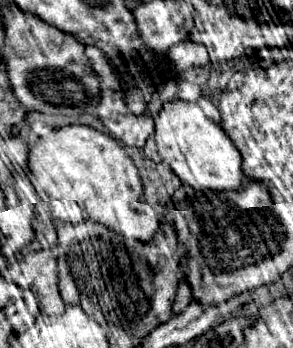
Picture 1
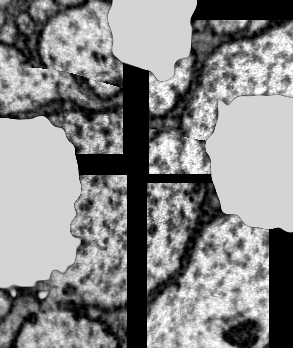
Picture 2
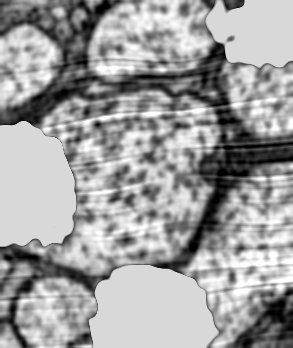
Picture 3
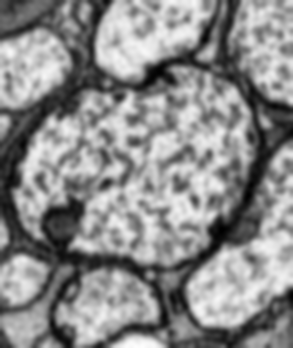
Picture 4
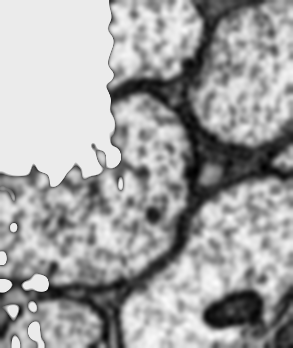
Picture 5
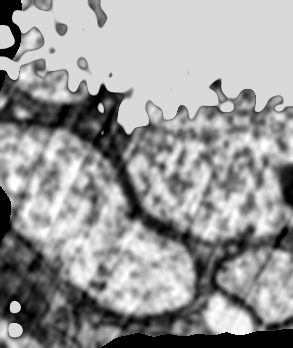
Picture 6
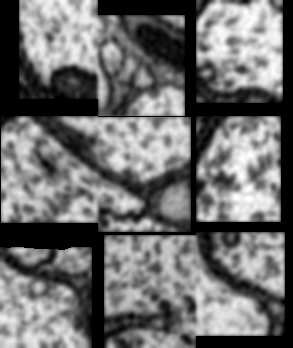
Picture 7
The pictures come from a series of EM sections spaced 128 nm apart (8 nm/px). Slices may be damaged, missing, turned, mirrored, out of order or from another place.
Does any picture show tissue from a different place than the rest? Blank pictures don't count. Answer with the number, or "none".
1

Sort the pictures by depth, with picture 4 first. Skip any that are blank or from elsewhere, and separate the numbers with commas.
4, 3, 6, 2, 5, 7

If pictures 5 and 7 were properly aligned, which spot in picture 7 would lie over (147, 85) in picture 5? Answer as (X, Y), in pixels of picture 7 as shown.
(246, 93)

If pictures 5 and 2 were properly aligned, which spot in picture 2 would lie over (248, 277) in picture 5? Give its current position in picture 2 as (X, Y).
(248, 305)

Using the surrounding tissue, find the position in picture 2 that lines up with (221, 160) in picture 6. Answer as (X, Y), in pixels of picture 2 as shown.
(107, 225)

